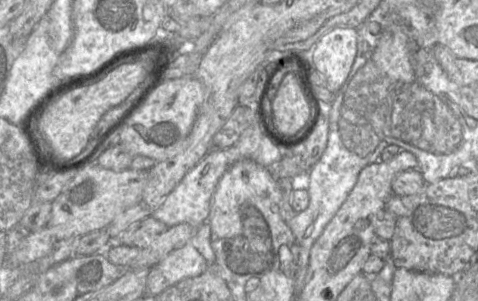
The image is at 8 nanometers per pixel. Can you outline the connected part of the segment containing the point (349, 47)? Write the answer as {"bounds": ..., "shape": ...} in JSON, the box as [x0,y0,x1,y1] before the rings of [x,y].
{"bounds":[310,27,357,93],"shape":[[[335,27],[325,33],[310,53],[310,63],[326,80],[327,88],[337,93],[346,81],[357,54],[357,29]]]}

